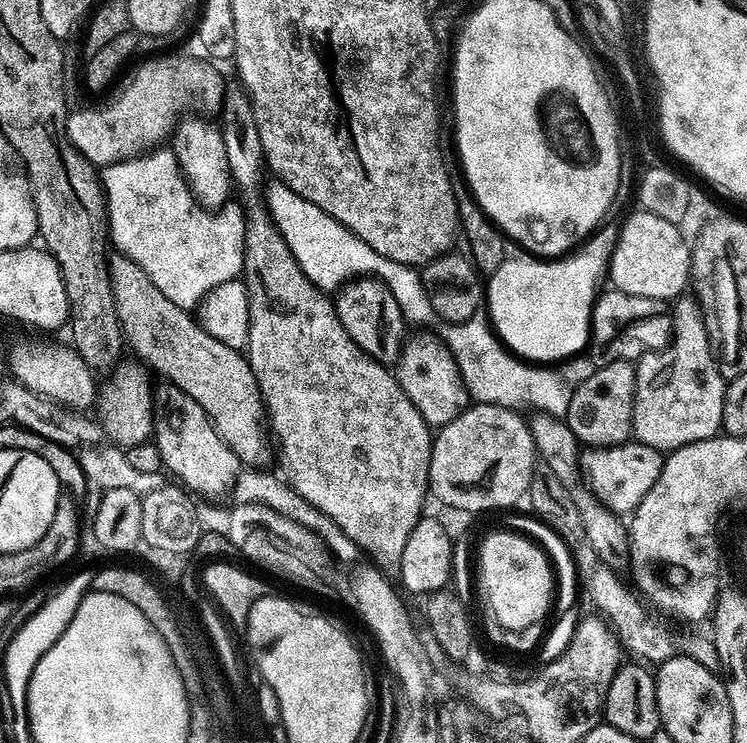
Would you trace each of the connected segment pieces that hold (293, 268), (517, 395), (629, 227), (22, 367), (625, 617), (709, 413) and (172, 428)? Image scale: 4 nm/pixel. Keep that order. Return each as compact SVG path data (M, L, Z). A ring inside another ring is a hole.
M225 87L224 106L218 118L224 122L224 126L222 125L222 135L224 145L226 146L228 175L232 178L235 195L237 197L240 195L238 203L244 211L245 244L242 279L248 291L248 309L250 310L246 357L250 364L250 369L254 372L254 377L257 378L258 386L261 387L267 420L270 423L270 432L278 443L279 457L281 454L284 458L285 466L288 467L288 474L286 476L291 486L295 488L298 494L302 494L302 498L306 498L306 502L318 506L318 510L322 510L322 514L330 514L330 518L334 518L334 522L338 522L340 529L355 542L357 549L361 553L365 552L368 555L365 557L371 563L375 564L385 576L392 578L399 573L400 563L402 562L402 550L406 550L406 538L410 538L410 530L414 530L414 526L422 519L423 512L420 511L424 508L424 495L427 497L430 492L428 471L430 470L434 432L427 422L424 421L422 414L418 414L414 402L410 402L410 398L406 398L406 394L402 390L402 386L396 381L395 375L385 365L379 364L370 354L363 352L352 341L350 334L346 334L346 330L336 313L333 297L329 293L322 291L321 288L316 288L314 282L310 282L310 278L306 278L306 274L302 274L302 266L298 266L294 254L290 254L290 246L286 246L286 242L282 238L278 226L272 221L272 215L268 212L266 179L264 180L264 176L266 177L264 151L262 150L262 138L258 138L258 126L254 122L252 104L249 103L248 95L243 87L235 87ZM308 415L321 415L320 422L316 422L313 426L308 426L304 430L304 416Z
M481 310L479 312L475 312L470 319L462 324L449 324L447 327L443 329L445 332L442 332L442 339L445 344L447 344L448 349L452 351L452 357L455 358L456 364L460 367L460 376L464 379L464 384L468 387L469 395L471 399L475 401L477 404L498 404L504 408L511 408L511 409L519 409L520 405L524 406L532 406L541 413L544 413L548 416L558 416L561 418L567 417L568 414L568 407L570 406L570 398L572 397L572 388L570 387L569 381L565 379L563 375L559 372L555 372L555 367L552 366L541 366L535 362L525 362L521 357L511 353L508 351L507 348L504 347L501 339L499 336L496 335L491 323L490 317L487 311Z
M636 210L625 224L619 225L619 229L620 237L610 269L611 287L618 292L638 294L638 298L658 298L665 302L683 297L692 274L692 249L689 241L684 241L681 229L666 222L666 218L643 210Z
M24 336L16 340L8 348L8 364L17 383L23 384L38 396L44 396L67 408L86 410L91 402L97 399L98 386L94 382L93 369L80 355L71 343L55 344L52 338L35 340L32 336Z
M585 545L581 552L583 556L575 557L576 570L579 578L580 602L588 608L587 611L603 614L608 617L621 647L636 656L641 661L659 664L675 655L676 648L671 636L657 624L652 622L639 600L620 582L609 565L604 565L594 554L593 548Z
M680 298L671 305L670 315L675 332L671 344L660 351L645 351L634 364L636 389L632 411L632 436L641 444L661 450L681 448L690 442L716 436L722 428L722 406L726 387L724 375L720 372L720 367L716 365L716 357L712 354L704 317L700 314L700 305L695 299Z
M177 390L170 391L164 404L164 413L159 413L154 424L154 443L162 454L164 468L173 472L185 489L197 492L208 500L216 500L233 491L236 480L242 471L242 465L221 438L218 430L198 402Z

